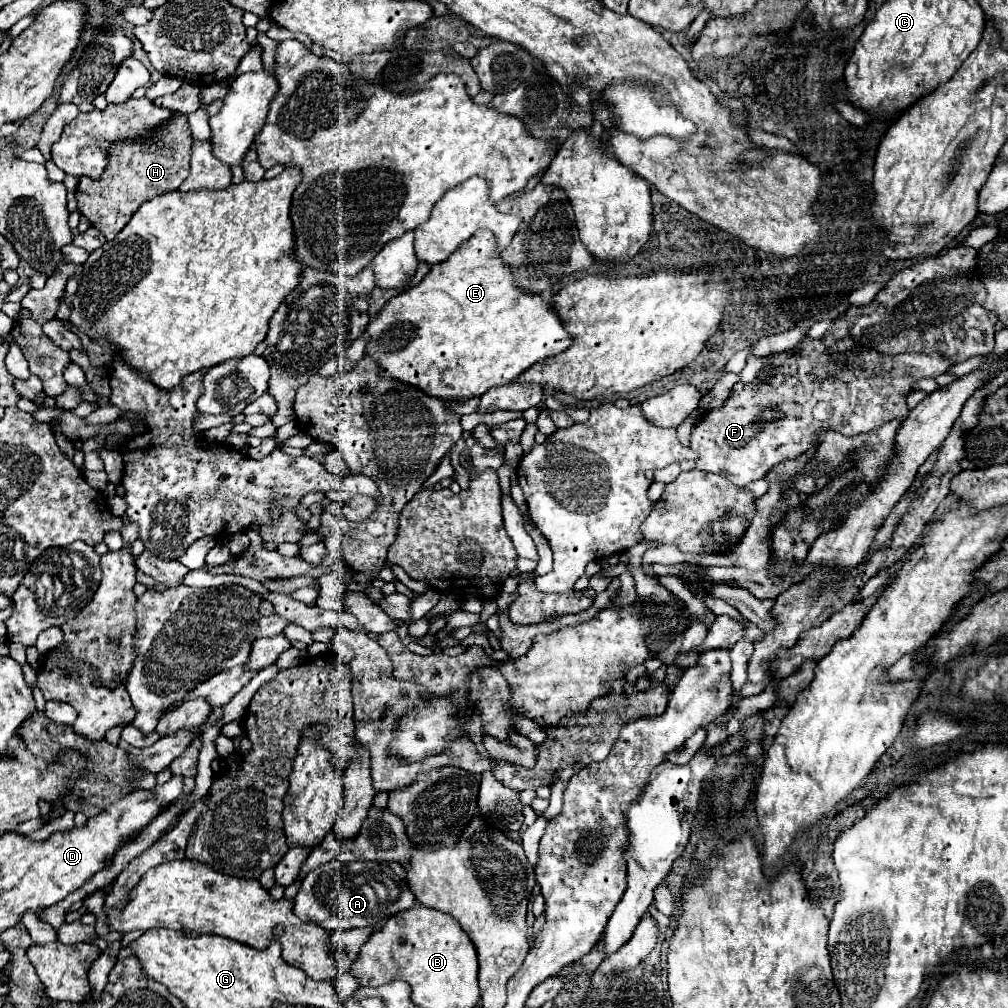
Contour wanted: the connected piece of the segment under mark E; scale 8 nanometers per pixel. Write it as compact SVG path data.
M479 229L471 239L467 239L453 255L449 255L443 263L437 263L431 267L431 271L423 277L423 281L419 285L413 285L409 287L407 291L395 295L393 299L389 299L383 309L371 317L367 329L365 329L365 335L369 337L367 341L367 347L365 347L365 355L369 355L377 369L381 371L379 377L385 377L385 379L397 379L405 385L411 385L419 391L425 391L427 395L431 397L437 397L437 399L443 399L443 401L465 401L469 397L481 397L483 393L487 393L491 387L499 387L499 385L507 385L511 381L515 381L525 369L529 369L531 365L535 365L537 361L541 359L547 359L547 357L553 357L553 355L559 355L563 353L569 345L571 345L571 335L561 327L561 319L559 315L553 311L553 307L545 301L545 295L529 295L525 291L521 291L513 279L511 279L511 267L507 267L501 259L501 255L497 253L497 245L495 245L495 235L489 233L487 229Z

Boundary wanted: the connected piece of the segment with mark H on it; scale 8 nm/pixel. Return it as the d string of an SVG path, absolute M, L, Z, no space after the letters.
M176 112L167 123L157 127L145 138L145 148L133 147L131 143L125 143L125 147L113 147L113 155L109 155L109 167L105 169L105 175L101 175L99 181L79 181L75 193L79 213L85 215L93 223L93 227L107 237L107 241L113 241L137 213L137 207L157 195L179 189L179 185L189 175L191 143L193 141L187 127L187 117Z

